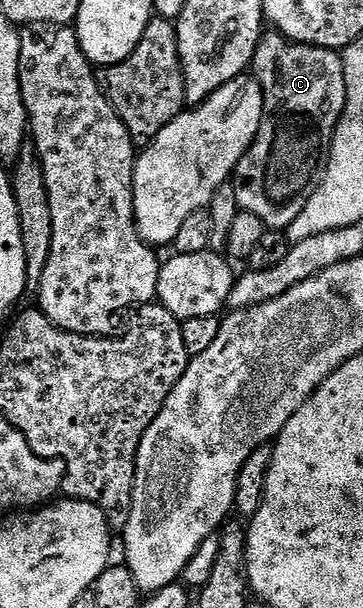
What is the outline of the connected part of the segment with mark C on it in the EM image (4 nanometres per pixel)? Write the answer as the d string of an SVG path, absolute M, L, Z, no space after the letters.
M266 32L258 42L252 70L262 86L263 119L254 143L246 149L246 155L233 172L232 184L236 188L239 211L247 210L252 212L252 216L260 216L262 223L271 230L285 231L292 220L304 212L308 200L312 200L316 188L320 188L326 175L336 124L344 112L344 64L337 50L323 46L303 46L277 32Z

